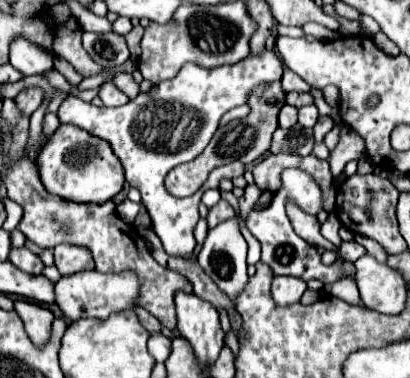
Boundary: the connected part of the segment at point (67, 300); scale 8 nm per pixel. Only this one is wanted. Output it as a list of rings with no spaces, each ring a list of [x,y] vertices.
[[[76,272],[70,276],[62,276],[56,282],[56,304],[64,312],[68,320],[80,320],[80,318],[98,318],[106,320],[114,312],[132,310],[138,304],[138,278],[134,272]]]

